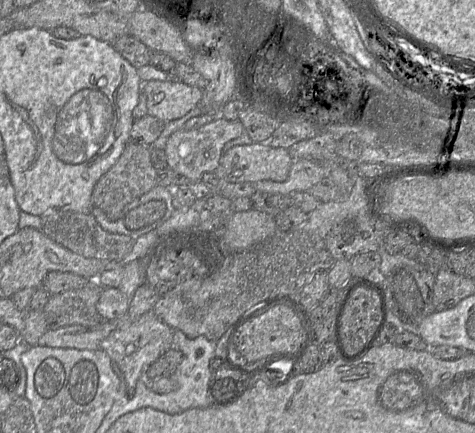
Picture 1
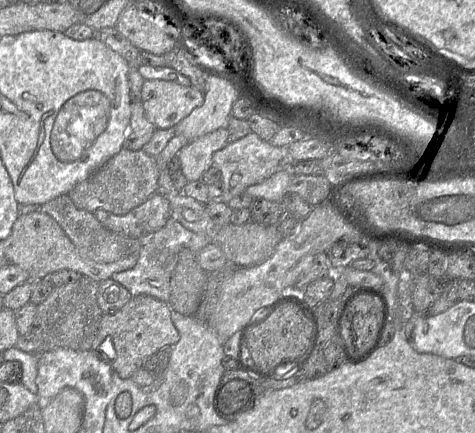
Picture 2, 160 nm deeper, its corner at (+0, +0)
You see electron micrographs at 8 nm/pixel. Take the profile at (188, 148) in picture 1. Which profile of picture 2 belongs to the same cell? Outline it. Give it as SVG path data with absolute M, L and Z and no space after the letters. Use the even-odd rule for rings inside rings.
M221 127L190 141L179 152L180 171L188 182L200 180L202 174L213 165L213 155L229 143L229 131Z

